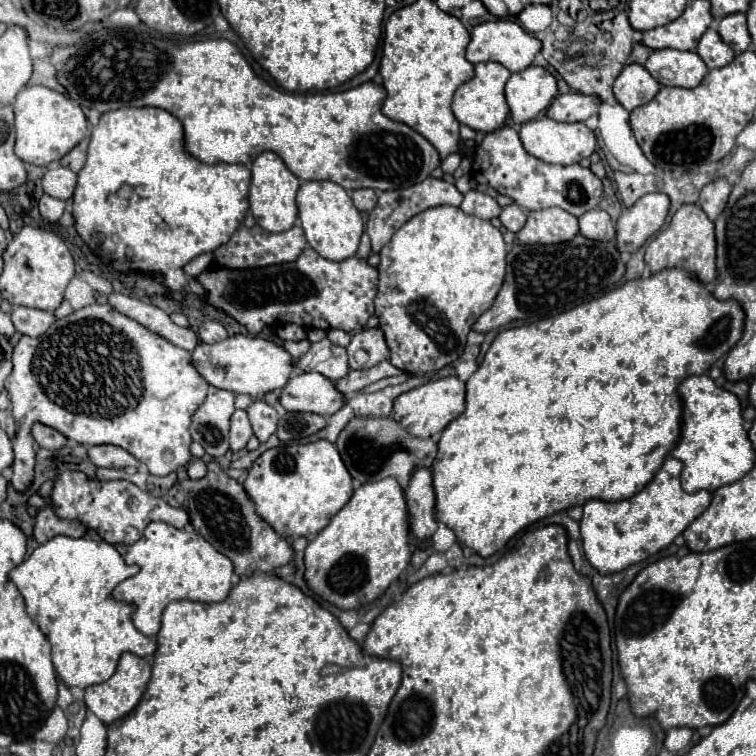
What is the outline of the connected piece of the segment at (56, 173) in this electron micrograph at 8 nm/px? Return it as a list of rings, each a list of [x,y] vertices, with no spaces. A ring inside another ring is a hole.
[[[63,166],[47,170],[43,176],[45,194],[59,198],[59,200],[69,200],[75,192],[75,184],[77,184],[77,174]]]

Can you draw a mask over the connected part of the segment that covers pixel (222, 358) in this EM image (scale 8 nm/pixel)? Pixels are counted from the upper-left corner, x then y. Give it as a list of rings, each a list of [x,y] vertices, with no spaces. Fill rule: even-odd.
[[[229,336],[217,344],[199,344],[193,352],[193,364],[199,374],[217,388],[231,390],[235,394],[249,394],[253,398],[263,398],[271,390],[279,390],[287,384],[291,372],[295,370],[291,354],[269,340],[259,336]]]

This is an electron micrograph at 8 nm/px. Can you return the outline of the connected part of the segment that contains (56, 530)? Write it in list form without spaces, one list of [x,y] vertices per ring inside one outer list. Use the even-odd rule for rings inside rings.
[[[41,508],[39,514],[35,516],[35,528],[33,528],[33,536],[39,544],[47,542],[49,538],[53,536],[73,536],[73,538],[81,538],[85,536],[87,528],[85,524],[81,522],[75,522],[75,520],[63,520],[63,518],[57,518],[53,514],[51,508]]]

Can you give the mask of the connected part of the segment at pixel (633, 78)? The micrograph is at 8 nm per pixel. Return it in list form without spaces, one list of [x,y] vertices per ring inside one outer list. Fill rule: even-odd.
[[[627,64],[613,84],[615,98],[629,112],[647,104],[659,92],[659,88],[661,84],[641,64]]]

